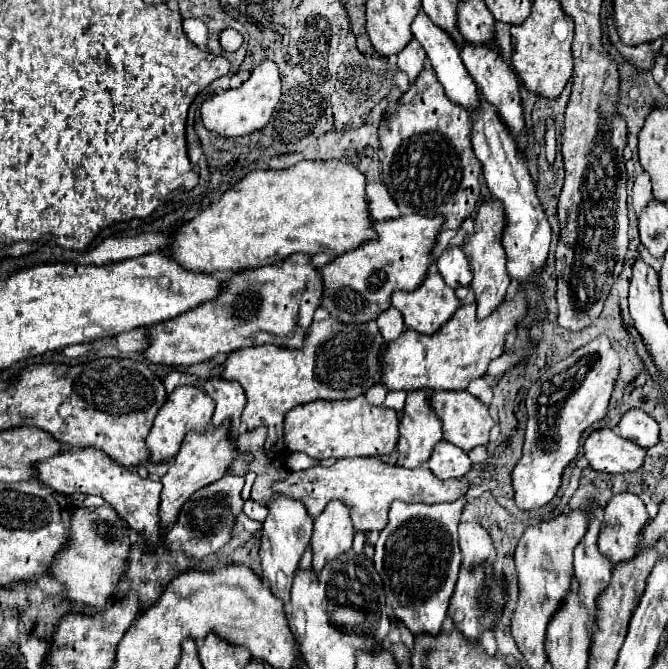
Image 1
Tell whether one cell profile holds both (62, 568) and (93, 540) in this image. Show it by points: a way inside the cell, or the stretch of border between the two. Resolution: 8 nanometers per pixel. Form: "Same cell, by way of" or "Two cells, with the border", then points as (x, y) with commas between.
Same cell, by way of (86, 564)

